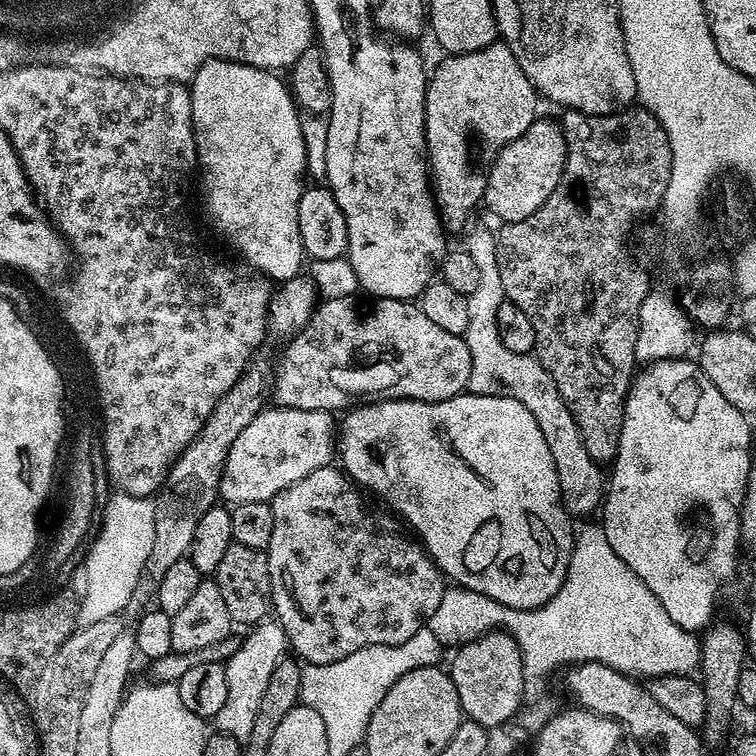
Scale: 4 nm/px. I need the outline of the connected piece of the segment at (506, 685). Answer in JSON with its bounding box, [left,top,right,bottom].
[450,630,523,729]

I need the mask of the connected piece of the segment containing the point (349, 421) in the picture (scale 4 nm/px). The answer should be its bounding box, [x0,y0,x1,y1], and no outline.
[338,394,574,609]

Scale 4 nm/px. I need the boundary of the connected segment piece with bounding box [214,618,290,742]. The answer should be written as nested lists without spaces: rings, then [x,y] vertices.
[[[265,618],[249,632],[252,633],[246,638],[243,637],[240,649],[224,664],[226,702],[214,717],[215,731],[225,732],[230,738],[241,742],[250,738],[254,718],[258,715],[258,706],[261,705],[266,686],[270,683],[270,674],[274,673],[280,660],[285,659],[290,648],[287,634],[275,619]]]

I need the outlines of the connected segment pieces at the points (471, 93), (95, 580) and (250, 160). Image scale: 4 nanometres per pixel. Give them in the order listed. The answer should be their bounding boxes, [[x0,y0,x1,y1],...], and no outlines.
[[424,42,538,233],[78,490,157,625],[190,60,306,282]]

